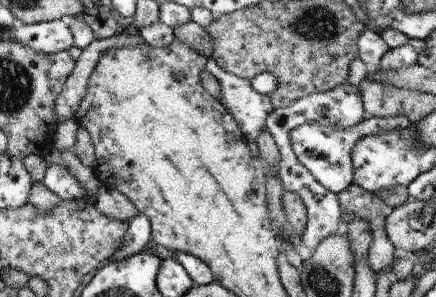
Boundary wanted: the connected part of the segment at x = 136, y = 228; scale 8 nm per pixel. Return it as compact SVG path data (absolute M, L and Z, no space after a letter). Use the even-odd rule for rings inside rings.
M138 213L128 224L128 230L119 251L110 259L121 261L126 257L141 253L143 248L152 245L152 227L150 219L144 213Z

